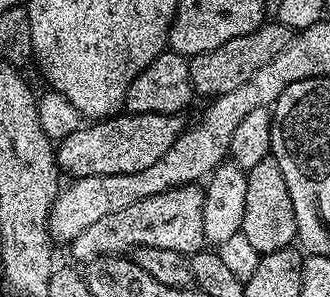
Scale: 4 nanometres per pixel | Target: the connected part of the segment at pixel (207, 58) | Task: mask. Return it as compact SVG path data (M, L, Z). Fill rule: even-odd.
M264 22L256 32L241 34L241 38L229 38L229 42L225 42L225 46L217 46L217 50L190 57L189 78L192 89L206 98L229 94L229 90L237 90L237 86L249 82L249 78L253 78L261 66L273 62L273 58L285 50L288 42L289 29L284 24Z

